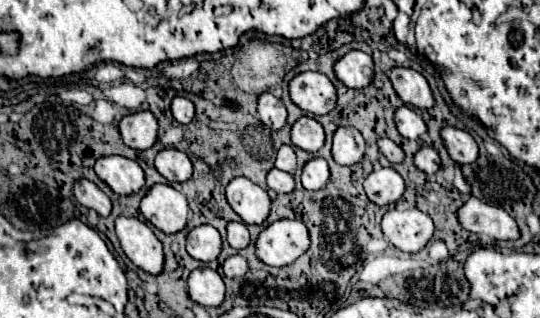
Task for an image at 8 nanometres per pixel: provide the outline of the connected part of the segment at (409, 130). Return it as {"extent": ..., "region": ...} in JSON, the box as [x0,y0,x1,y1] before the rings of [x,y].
{"extent":[394,106,428,140],"region":[[[408,106],[398,108],[394,120],[396,120],[398,132],[408,140],[418,140],[418,138],[422,138],[422,134],[428,132],[426,122],[414,110],[410,110]]]}

